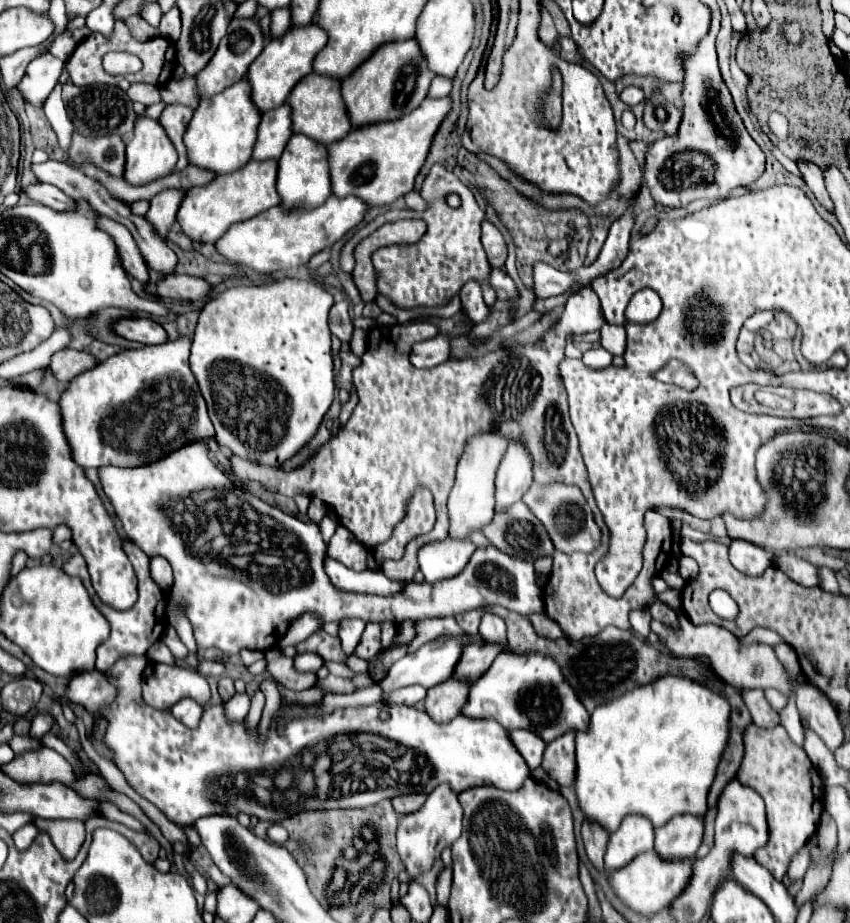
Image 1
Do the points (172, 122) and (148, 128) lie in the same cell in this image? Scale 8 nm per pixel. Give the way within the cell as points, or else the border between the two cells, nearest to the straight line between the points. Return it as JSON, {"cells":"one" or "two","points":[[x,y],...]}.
{"cells":"two","points":[[158,119],[178,153],[178,161],[173,172]]}

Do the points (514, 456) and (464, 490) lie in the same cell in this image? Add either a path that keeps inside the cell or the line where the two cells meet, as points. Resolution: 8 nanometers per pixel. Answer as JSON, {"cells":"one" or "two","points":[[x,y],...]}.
{"cells":"two","points":[[494,512],[496,505],[495,481],[497,469],[499,468],[501,459],[503,458],[505,451],[507,450],[508,442]]}

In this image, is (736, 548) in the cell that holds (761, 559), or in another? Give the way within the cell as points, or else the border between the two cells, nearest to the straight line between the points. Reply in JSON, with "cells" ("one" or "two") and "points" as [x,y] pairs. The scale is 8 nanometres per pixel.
{"cells":"one","points":[[760,557]]}

